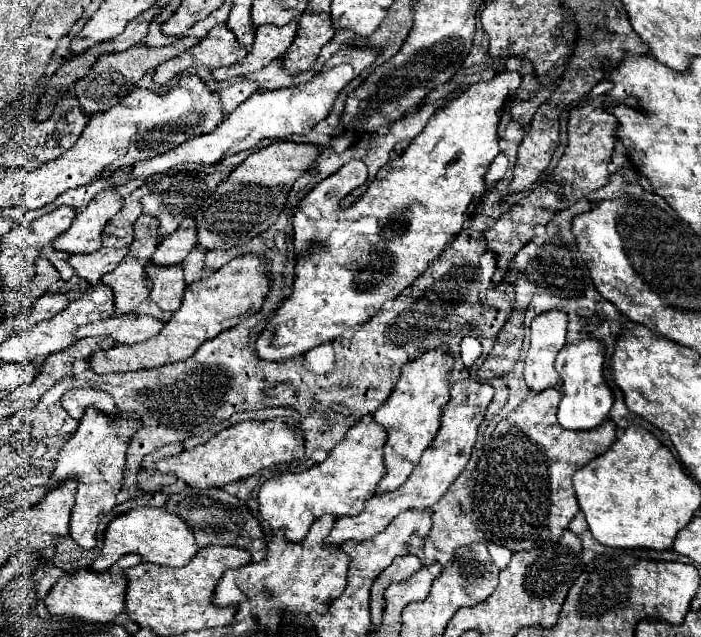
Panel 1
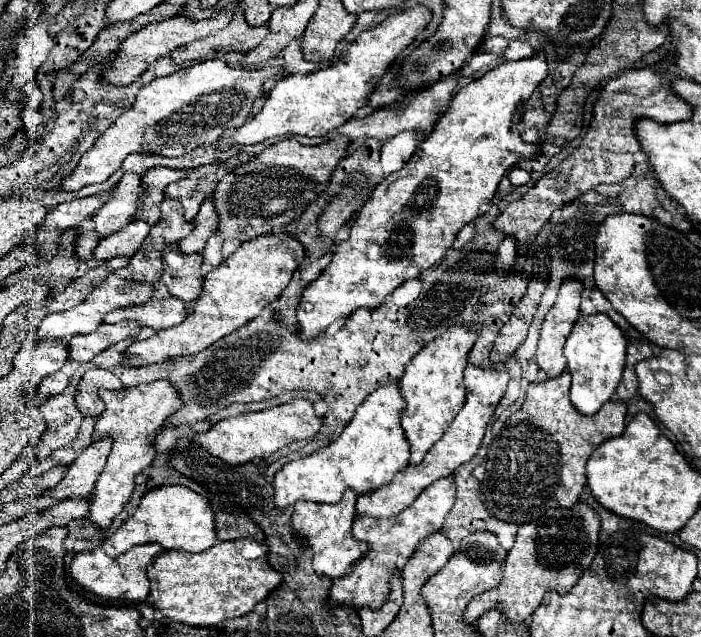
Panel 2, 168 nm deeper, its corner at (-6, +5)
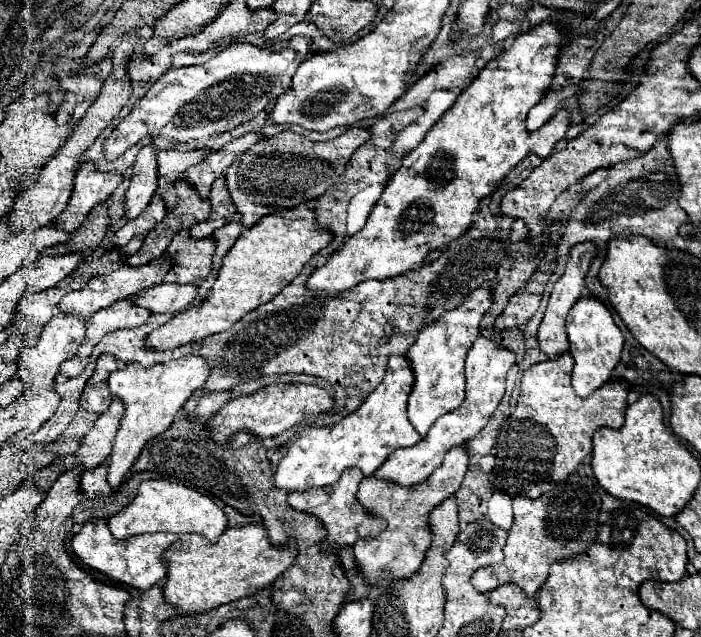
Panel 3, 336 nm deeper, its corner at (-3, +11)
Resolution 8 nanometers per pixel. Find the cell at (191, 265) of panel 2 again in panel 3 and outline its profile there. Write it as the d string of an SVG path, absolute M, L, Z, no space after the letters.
M180 230L170 246L168 254L172 256L172 270L178 276L178 282L202 282L212 272L212 254L216 248L214 238L192 240L190 230Z

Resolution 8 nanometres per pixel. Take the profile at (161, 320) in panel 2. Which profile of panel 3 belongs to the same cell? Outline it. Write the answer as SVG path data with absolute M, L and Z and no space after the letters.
M162 282L152 288L140 290L132 302L136 306L148 308L150 312L182 312L190 306L190 302L198 294L198 284L178 284L178 282Z

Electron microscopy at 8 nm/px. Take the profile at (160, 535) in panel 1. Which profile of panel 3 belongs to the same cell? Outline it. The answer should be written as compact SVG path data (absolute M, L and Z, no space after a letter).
M146 480L140 484L134 500L108 520L108 526L112 534L120 540L146 532L174 532L174 534L194 532L206 536L214 544L218 542L220 534L228 528L228 520L222 508L218 508L210 498L202 496L196 490L190 490L182 484L174 484L168 480Z

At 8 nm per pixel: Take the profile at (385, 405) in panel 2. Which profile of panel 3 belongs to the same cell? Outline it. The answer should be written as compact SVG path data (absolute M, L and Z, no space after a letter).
M392 354L388 358L386 376L382 384L368 394L364 404L342 418L338 424L322 428L306 428L288 454L276 468L276 486L282 490L308 490L316 486L330 486L340 480L340 474L348 466L358 466L364 476L370 476L384 464L390 452L402 446L414 446L422 436L412 428L408 420L408 396L414 386L414 372L406 354Z

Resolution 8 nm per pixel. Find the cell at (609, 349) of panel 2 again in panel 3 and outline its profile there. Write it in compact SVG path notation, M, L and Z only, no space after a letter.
M582 296L566 316L566 330L570 340L570 354L574 356L572 388L578 396L588 396L612 378L612 370L620 362L624 338L620 328L614 324L610 310L596 296Z

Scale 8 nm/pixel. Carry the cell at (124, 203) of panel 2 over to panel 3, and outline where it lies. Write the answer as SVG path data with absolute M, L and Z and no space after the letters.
M148 144L140 148L134 170L132 170L132 180L130 188L126 192L126 218L132 220L136 218L152 200L154 192L158 186L158 156L154 144Z

